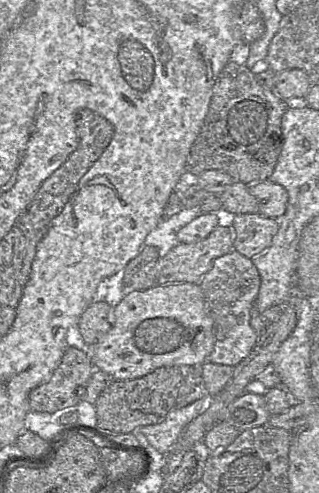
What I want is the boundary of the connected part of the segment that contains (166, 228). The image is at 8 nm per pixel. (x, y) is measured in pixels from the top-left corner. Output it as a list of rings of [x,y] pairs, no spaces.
[[[199,207],[191,209],[184,208],[172,217],[164,218],[157,227],[147,235],[145,245],[156,247],[160,257],[165,256],[171,249],[180,243],[177,237],[180,229],[201,214],[207,213],[201,213]]]

